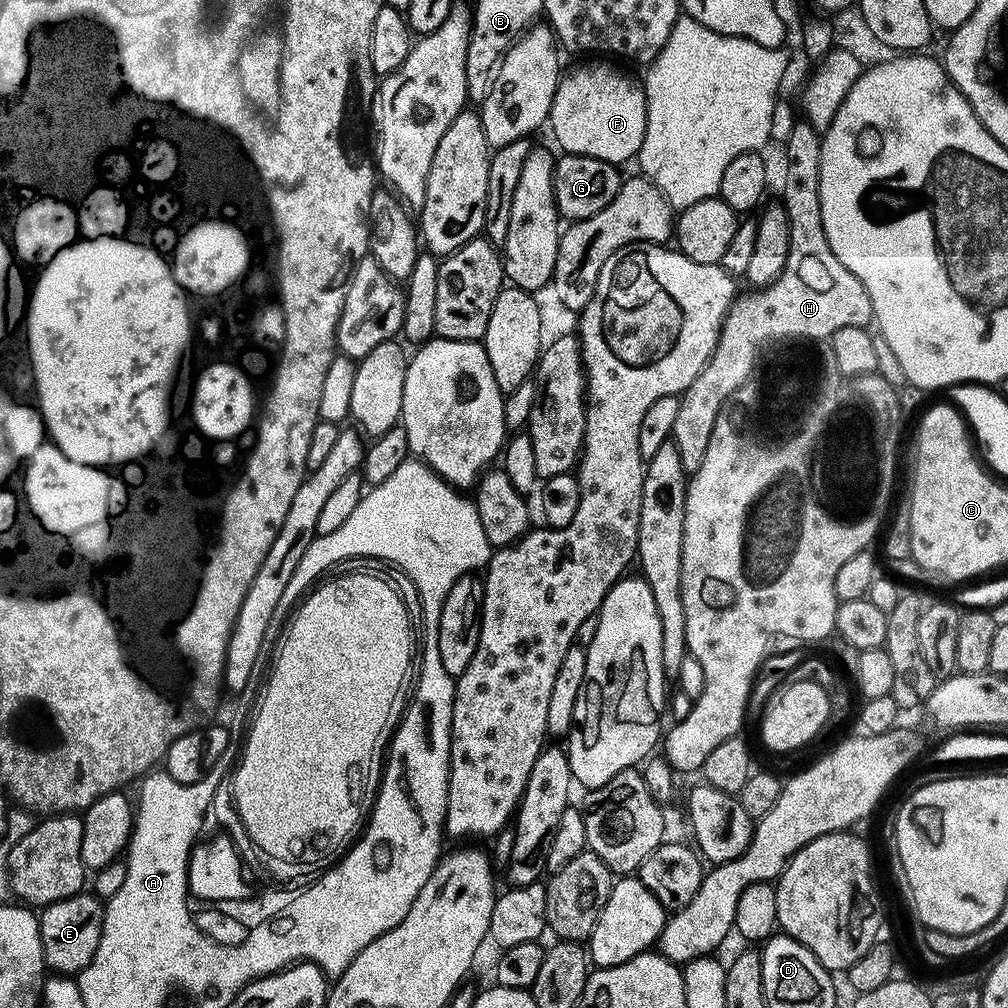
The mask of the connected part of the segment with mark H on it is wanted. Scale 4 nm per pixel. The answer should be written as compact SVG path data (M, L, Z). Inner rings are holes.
M790 158L790 171L787 177L786 190L782 193L782 203L788 212L790 222L795 226L792 230L792 258L786 262L786 271L771 285L771 287L753 291L752 297L741 295L732 309L728 311L728 317L724 320L724 329L720 332L720 341L714 350L712 359L698 374L695 382L684 391L680 401L680 413L678 422L674 422L674 434L672 440L675 441L678 450L681 452L682 462L688 474L696 473L706 461L707 451L710 449L711 439L716 432L716 421L720 419L722 410L731 399L732 395L739 390L746 381L753 379L760 351L771 342L776 340L824 340L831 341L832 336L838 330L847 328L868 328L873 323L872 303L870 294L866 286L857 276L850 274L846 266L834 254L830 246L830 238L821 235L820 256L824 261L816 260L816 252L812 249L812 243L818 236L818 222L822 221L822 210L818 206L804 208L799 212L800 204L804 204L808 199L812 202L819 201L822 190L822 158L818 160L796 160Z

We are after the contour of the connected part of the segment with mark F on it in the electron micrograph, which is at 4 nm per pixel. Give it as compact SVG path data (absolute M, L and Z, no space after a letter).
M596 62L600 64L588 64L585 68L576 68L572 73L561 79L552 115L550 117L550 129L556 135L560 143L560 152L569 156L589 156L605 160L617 166L624 166L627 160L635 161L640 155L647 130L647 98L645 89L635 84L624 72L611 68L611 63Z

